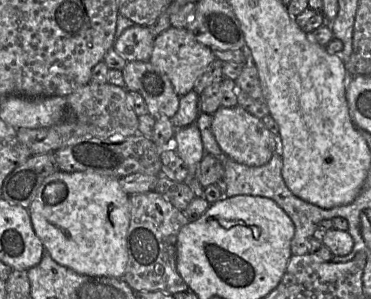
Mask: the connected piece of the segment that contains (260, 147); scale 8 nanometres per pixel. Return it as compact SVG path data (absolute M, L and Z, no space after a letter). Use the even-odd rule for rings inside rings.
M240 106L220 107L212 114L211 131L221 151L233 161L246 166L261 166L267 163L275 152L275 136L262 123Z

